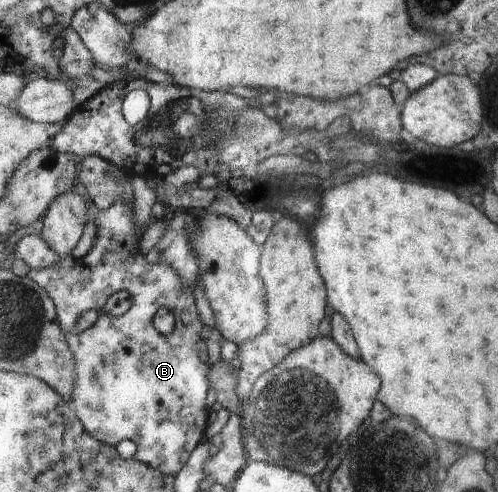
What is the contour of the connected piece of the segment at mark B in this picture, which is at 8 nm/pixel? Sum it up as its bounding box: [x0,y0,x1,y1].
[27,199,213,475]

